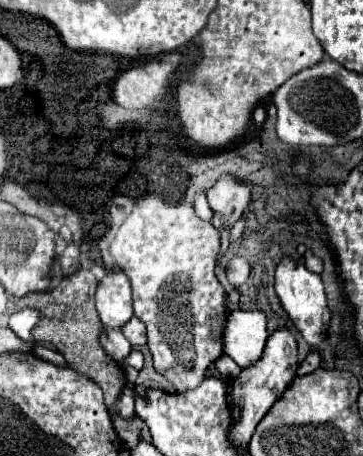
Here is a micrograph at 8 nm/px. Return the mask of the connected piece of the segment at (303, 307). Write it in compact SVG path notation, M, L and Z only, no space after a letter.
M283 255L277 265L277 273L275 273L275 291L289 315L291 323L301 331L305 341L309 345L319 345L325 339L329 319L331 319L327 303L325 303L325 291L323 291L321 277L317 273L309 271L301 259Z

